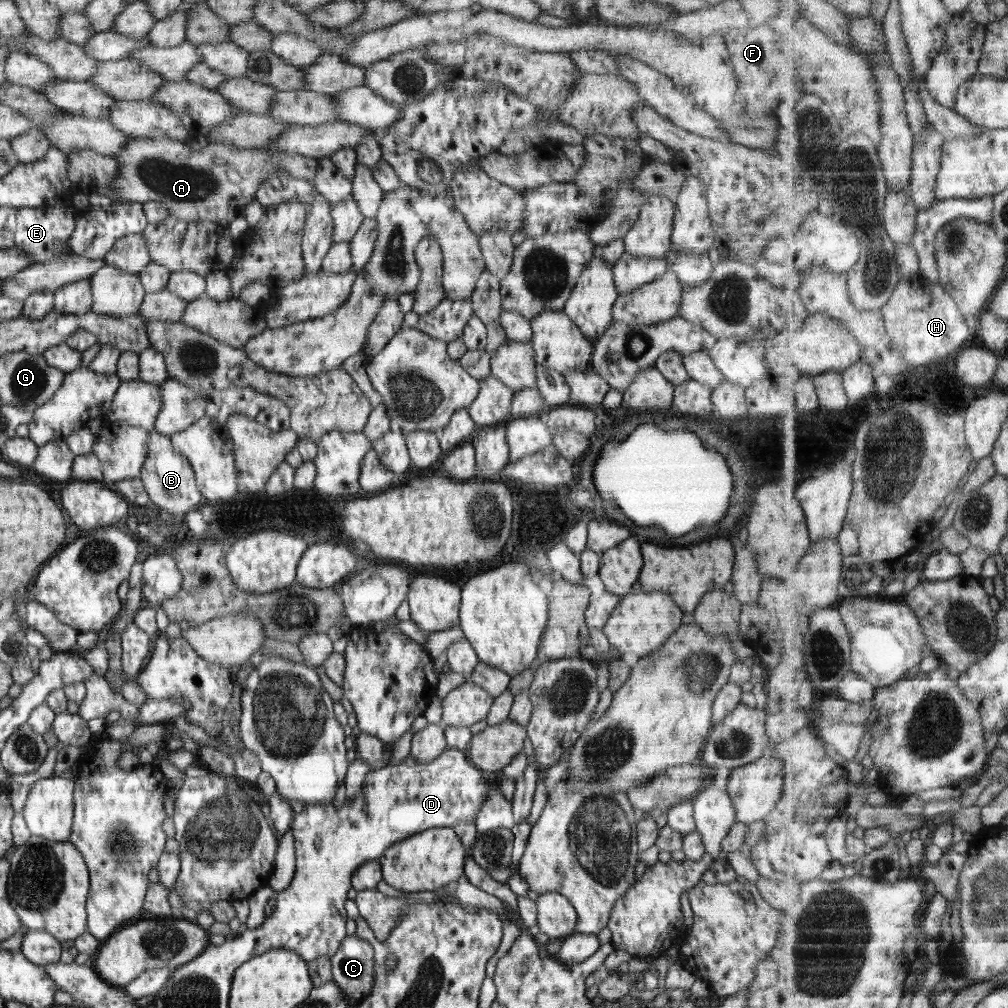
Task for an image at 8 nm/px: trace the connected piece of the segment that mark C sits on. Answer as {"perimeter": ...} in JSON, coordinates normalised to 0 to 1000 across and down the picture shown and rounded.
{"perimeter":[[[353,928],[344,929],[337,937],[335,943],[328,949],[330,973],[340,983],[344,991],[351,990],[354,994],[367,985],[371,974],[371,940],[367,936]]]}

